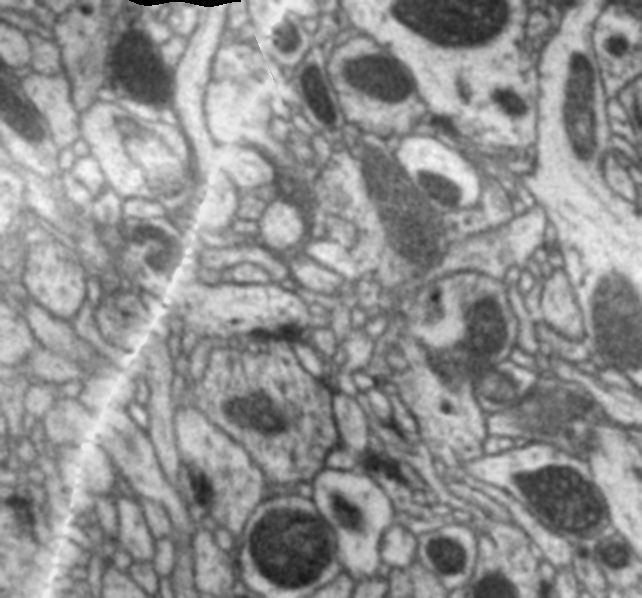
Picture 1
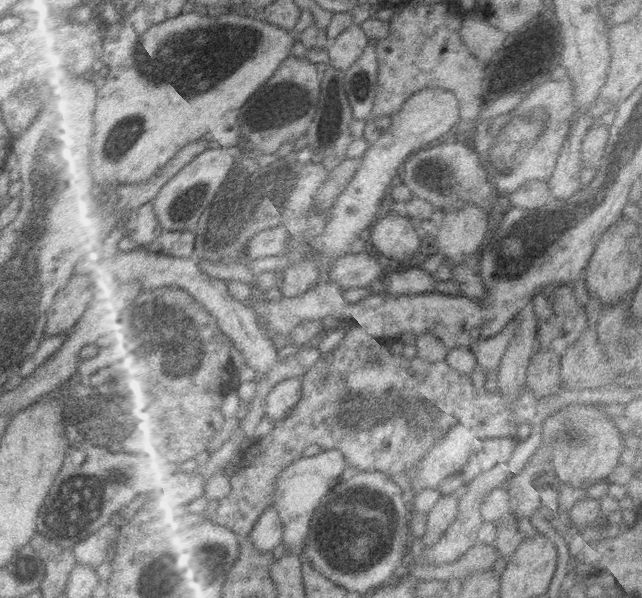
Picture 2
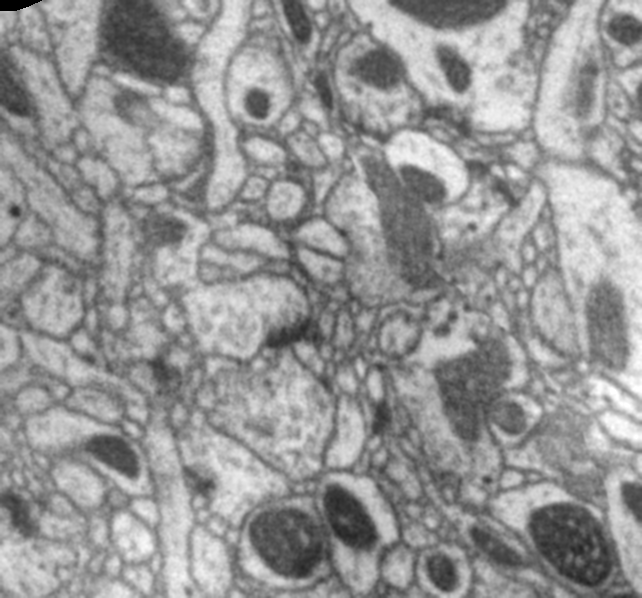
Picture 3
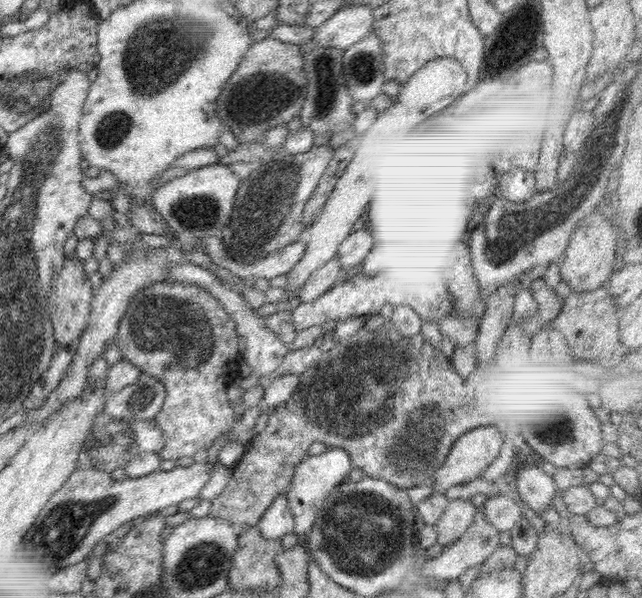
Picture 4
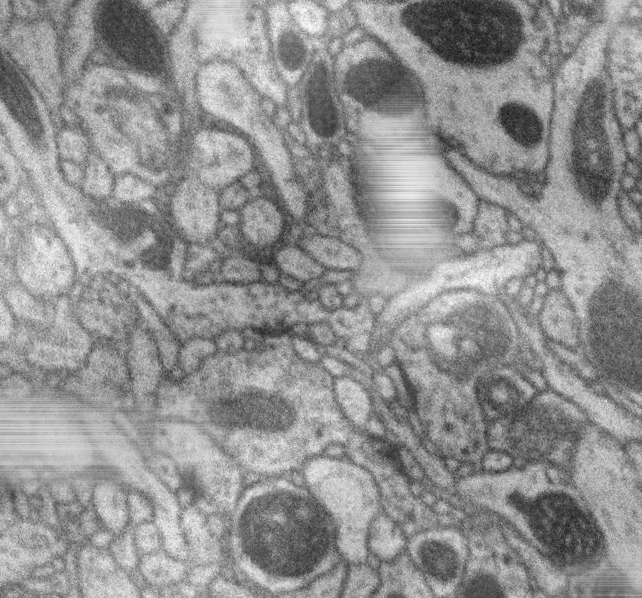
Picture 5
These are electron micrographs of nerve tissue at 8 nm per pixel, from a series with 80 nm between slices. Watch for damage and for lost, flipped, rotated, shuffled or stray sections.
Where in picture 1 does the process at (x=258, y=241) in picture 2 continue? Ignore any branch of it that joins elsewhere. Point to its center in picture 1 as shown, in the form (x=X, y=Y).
(x=341, y=258)

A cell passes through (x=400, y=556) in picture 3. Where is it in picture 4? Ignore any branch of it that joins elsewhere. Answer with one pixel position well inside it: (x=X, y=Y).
(x=276, y=520)

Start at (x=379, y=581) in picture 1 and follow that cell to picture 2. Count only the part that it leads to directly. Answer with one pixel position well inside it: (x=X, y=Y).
(x=285, y=573)

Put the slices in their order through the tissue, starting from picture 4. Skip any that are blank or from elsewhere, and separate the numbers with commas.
4, 2, 5, 1, 3

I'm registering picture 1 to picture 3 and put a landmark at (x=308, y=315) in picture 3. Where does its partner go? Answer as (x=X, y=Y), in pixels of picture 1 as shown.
(x=305, y=321)

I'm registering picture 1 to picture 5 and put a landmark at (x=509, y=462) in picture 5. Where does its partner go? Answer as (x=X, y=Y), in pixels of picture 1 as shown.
(x=505, y=444)

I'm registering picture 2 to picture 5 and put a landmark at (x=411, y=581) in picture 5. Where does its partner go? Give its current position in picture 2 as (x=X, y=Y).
(x=237, y=579)

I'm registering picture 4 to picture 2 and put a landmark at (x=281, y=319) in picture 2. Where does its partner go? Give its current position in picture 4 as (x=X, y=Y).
(x=294, y=323)

